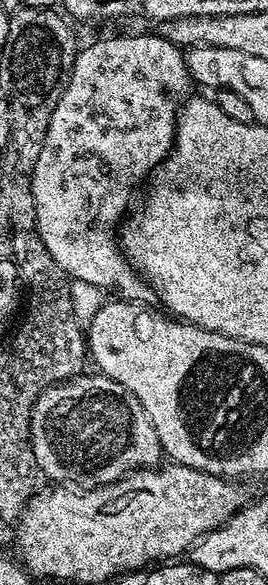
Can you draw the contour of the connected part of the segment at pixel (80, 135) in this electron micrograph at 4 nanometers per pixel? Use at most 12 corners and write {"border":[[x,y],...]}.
{"border":[[160,34],[80,49],[31,177],[73,280],[144,301],[119,223],[191,88]]}

